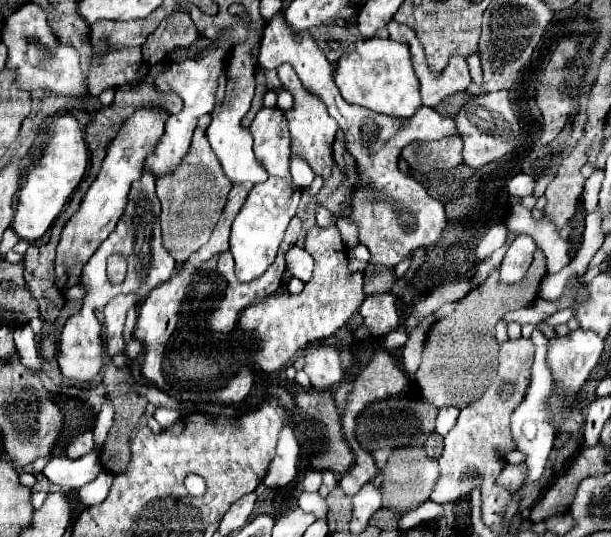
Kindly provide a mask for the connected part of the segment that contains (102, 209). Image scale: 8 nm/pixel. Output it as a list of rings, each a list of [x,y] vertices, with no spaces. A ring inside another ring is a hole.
[[[159,106],[139,108],[135,110],[125,124],[121,126],[121,132],[109,142],[107,156],[103,160],[103,166],[89,186],[87,194],[83,196],[83,202],[79,210],[71,216],[71,220],[65,224],[61,232],[61,242],[57,246],[57,260],[55,260],[55,274],[57,274],[57,288],[65,292],[67,288],[75,286],[83,266],[93,256],[93,252],[99,248],[99,244],[113,232],[117,220],[121,218],[121,212],[125,210],[125,204],[129,200],[129,188],[133,180],[141,178],[143,166],[147,156],[157,148],[163,132],[165,132],[165,120],[169,118],[169,112]]]

